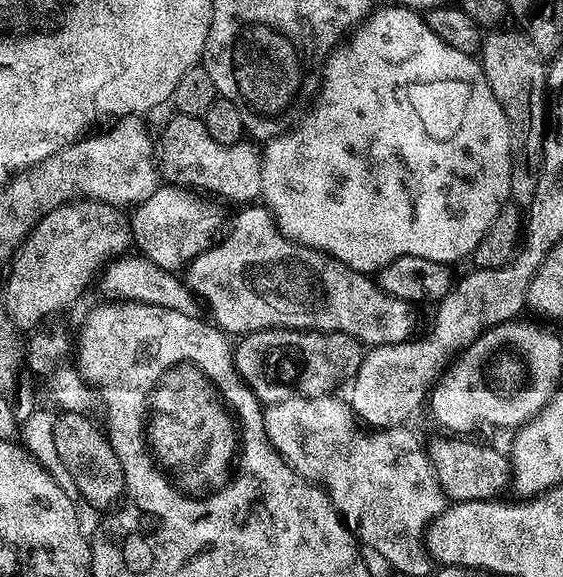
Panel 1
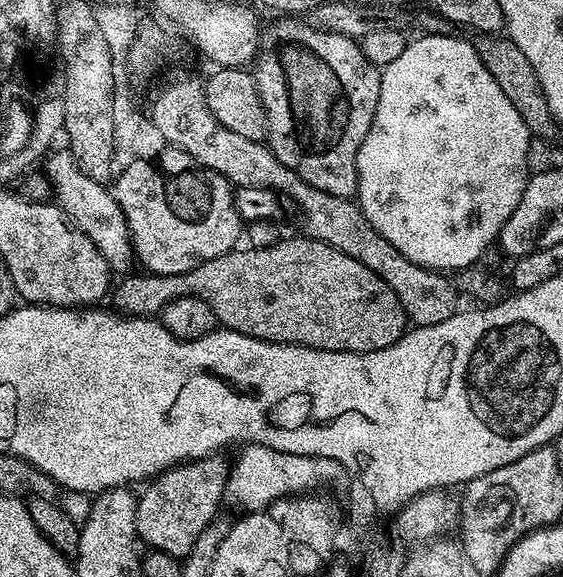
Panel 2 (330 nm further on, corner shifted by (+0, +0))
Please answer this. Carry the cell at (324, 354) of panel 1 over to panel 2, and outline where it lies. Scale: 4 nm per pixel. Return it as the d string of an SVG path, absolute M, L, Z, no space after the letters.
M223 455L208 456L205 460L197 460L187 464L178 464L175 468L167 468L159 476L147 481L143 485L144 493L139 493L136 502L136 534L141 541L149 545L149 549L164 552L168 556L183 558L198 542L202 530L217 519L220 504L225 503L224 491L230 471L229 461L223 460Z

